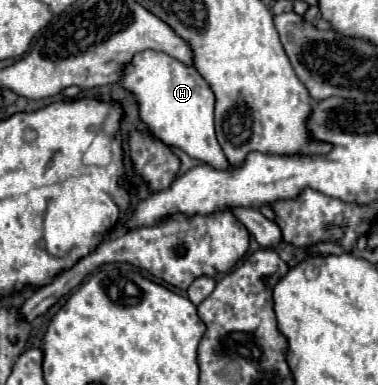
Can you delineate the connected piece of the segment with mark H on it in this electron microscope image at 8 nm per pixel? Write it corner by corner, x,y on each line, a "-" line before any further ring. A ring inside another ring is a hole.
144,50
126,68
122,86
136,96
140,118
158,140
182,148
188,156
212,164
212,168
232,168
214,134
214,94
194,68
164,52

